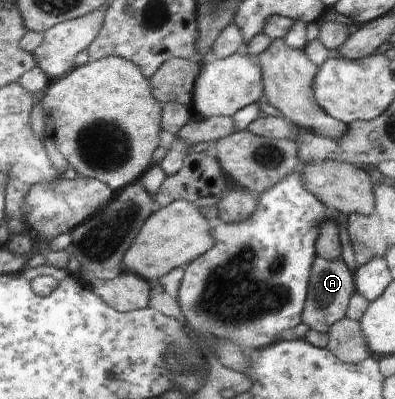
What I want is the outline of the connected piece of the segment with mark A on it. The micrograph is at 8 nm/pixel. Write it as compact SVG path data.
M316 256L313 259L311 282L309 283L307 305L304 306L303 322L309 329L319 333L328 333L331 326L346 316L349 300L355 292L353 272L349 270L340 256L335 261L327 261Z

